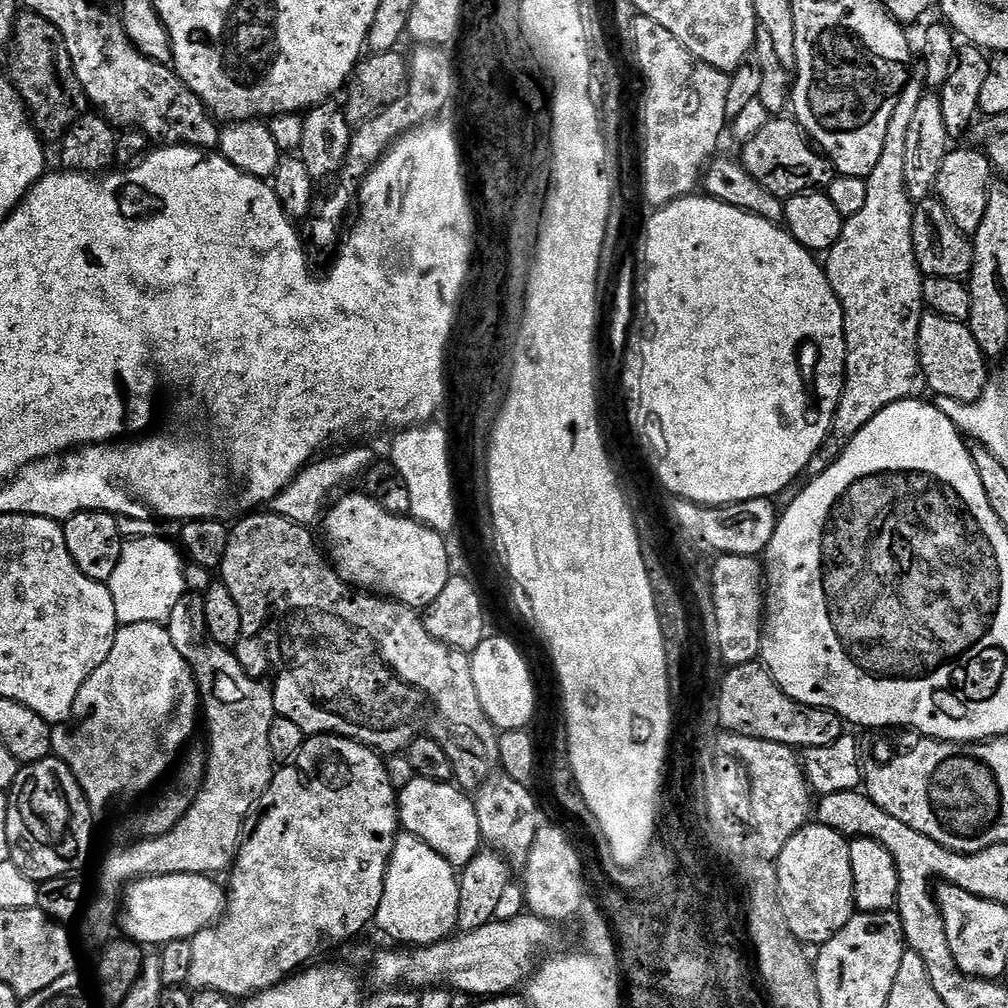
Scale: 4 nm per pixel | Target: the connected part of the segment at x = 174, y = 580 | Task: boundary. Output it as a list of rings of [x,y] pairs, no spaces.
[[[144,536],[129,544],[127,541],[121,547],[114,574],[106,581],[114,602],[117,625],[142,622],[164,624],[170,618],[174,606],[178,606],[178,602],[189,595],[189,565],[183,551],[173,541],[172,544],[160,536]]]

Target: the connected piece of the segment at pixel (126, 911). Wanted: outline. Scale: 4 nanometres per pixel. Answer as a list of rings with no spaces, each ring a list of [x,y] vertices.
[[[170,874],[169,876],[143,876],[141,880],[133,880],[127,885],[122,897],[122,907],[118,912],[119,927],[124,927],[123,935],[135,944],[163,946],[179,940],[191,940],[202,930],[212,927],[224,915],[226,892],[215,884],[211,875],[195,876],[194,874]]]

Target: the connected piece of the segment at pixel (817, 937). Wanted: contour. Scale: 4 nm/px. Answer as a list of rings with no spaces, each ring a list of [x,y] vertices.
[[[809,822],[786,842],[780,856],[775,857],[775,868],[780,887],[781,906],[790,930],[805,946],[825,944],[854,914],[854,870],[850,870],[850,840],[841,832],[830,830],[825,824]]]

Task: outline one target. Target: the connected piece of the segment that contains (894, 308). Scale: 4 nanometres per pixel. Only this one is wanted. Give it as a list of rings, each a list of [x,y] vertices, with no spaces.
[[[923,67],[911,69],[908,85],[894,106],[894,115],[890,117],[890,126],[886,126],[886,146],[878,157],[878,166],[866,177],[866,202],[858,214],[845,219],[844,229],[834,247],[826,253],[826,271],[828,281],[844,311],[844,337],[846,338],[846,370],[844,371],[844,392],[840,395],[840,404],[832,419],[832,431],[824,440],[823,446],[806,466],[804,476],[809,481],[818,478],[850,446],[850,442],[868,423],[886,406],[903,400],[915,400],[926,392],[924,374],[920,371],[920,359],[916,343],[920,317],[925,315],[924,282],[916,255],[912,222],[914,202],[906,190],[906,133],[910,127],[914,110],[918,102],[926,95],[926,77]]]

